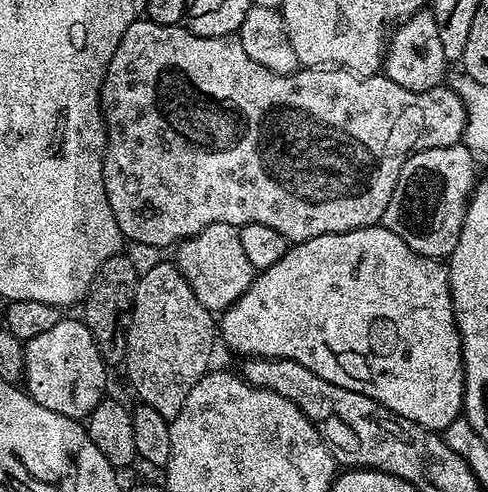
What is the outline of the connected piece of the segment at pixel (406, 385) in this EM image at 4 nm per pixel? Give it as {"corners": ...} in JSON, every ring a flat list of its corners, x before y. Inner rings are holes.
{"corners":[[382,225,313,237,304,243,288,246,285,257,281,257,277,265,269,265,269,269,258,272,242,297,222,312,221,343,229,350,236,351,239,357,297,361,305,365,305,369,317,373,317,377,333,381,333,385,341,385,345,389,353,389,353,393,361,393,383,407,388,407,393,413,436,433,443,432,446,427,453,425,455,419,463,415,463,390,467,375,463,371,463,337,459,334,459,326,453,313,448,264,437,259,426,259,421,253,409,249,409,245,405,245,405,241,397,237,397,233]]}

